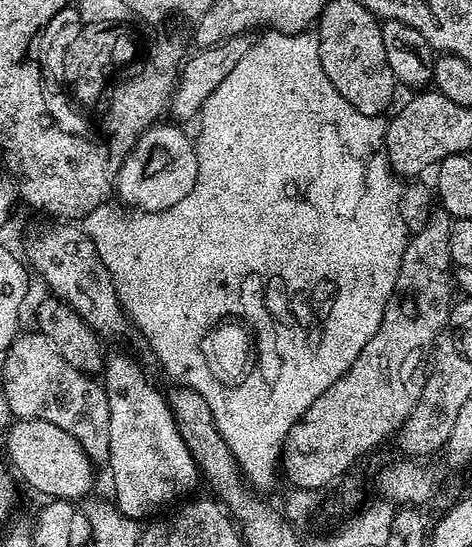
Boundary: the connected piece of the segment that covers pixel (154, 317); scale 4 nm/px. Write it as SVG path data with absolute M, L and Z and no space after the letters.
M270 29L262 34L265 35L254 41L251 52L247 52L247 56L243 56L243 60L239 60L237 67L231 68L227 80L223 80L223 84L219 84L219 88L215 88L215 92L211 92L211 96L205 102L203 111L205 127L195 134L197 148L197 183L195 188L191 192L187 192L187 196L183 196L183 200L179 200L179 204L171 204L171 208L156 212L129 213L120 205L117 205L118 207L113 204L106 205L103 210L105 222L101 222L93 228L86 227L84 231L91 240L91 244L97 246L99 260L103 260L107 272L111 272L111 280L115 284L115 292L125 310L126 318L129 319L135 330L138 330L149 341L149 346L153 349L154 356L161 361L162 368L177 381L174 383L180 384L184 389L193 390L207 402L207 408L211 410L211 416L215 418L215 428L219 428L219 436L223 436L223 440L227 442L227 448L231 448L235 460L241 465L241 473L245 475L246 482L258 492L269 492L265 490L272 488L273 473L275 475L278 473L281 446L285 443L287 432L291 432L291 428L297 423L299 416L303 416L303 412L307 412L307 408L311 408L311 404L315 404L315 400L319 400L319 396L323 396L323 392L327 392L327 388L331 388L331 384L335 384L335 380L339 380L339 376L343 376L343 372L347 372L347 368L351 368L351 364L355 364L355 356L359 356L359 352L363 352L363 347L367 345L367 340L371 340L371 336L375 336L375 332L379 332L379 324L383 320L387 300L393 295L395 280L399 276L399 264L403 260L405 245L409 242L411 235L409 229L403 224L403 216L399 212L403 182L398 175L393 173L393 165L389 162L389 153L385 150L386 119L379 114L359 112L359 108L347 104L347 100L343 100L343 96L339 96L335 84L331 84L331 80L327 80L327 72L323 72L323 60L319 60L319 40L316 33L282 34L279 30Z

